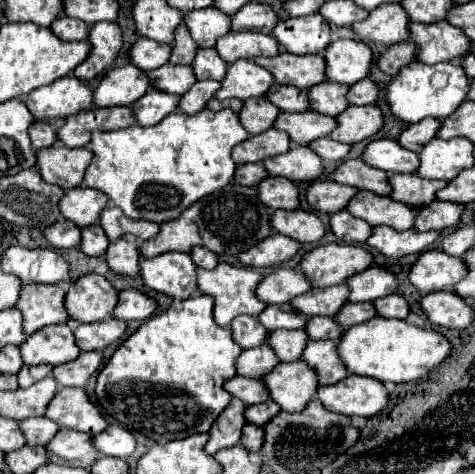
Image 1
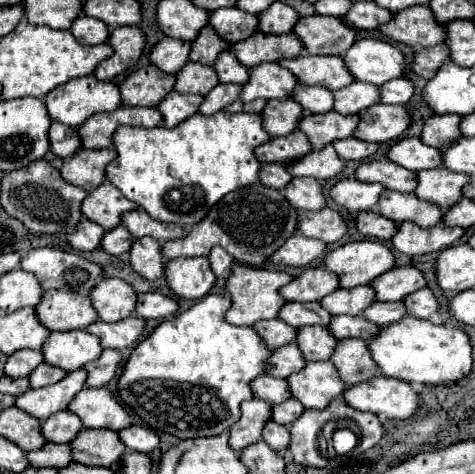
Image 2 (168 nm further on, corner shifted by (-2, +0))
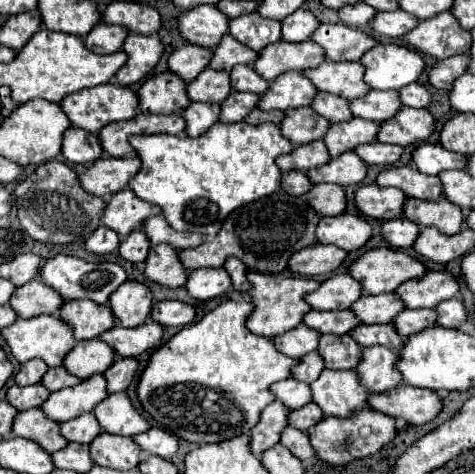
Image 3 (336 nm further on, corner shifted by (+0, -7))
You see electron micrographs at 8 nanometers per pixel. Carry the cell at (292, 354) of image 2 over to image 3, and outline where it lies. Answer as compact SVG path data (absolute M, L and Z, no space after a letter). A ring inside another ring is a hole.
M312 351L302 359L298 359L298 363L292 367L292 377L302 383L312 383L314 379L318 379L322 369L324 369L322 357L316 351Z

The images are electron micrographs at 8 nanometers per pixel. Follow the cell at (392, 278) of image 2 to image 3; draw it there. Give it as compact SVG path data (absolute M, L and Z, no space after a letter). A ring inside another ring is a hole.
M426 271L420 279L404 281L396 295L402 299L406 309L432 309L436 303L450 299L458 293L458 281L446 271Z

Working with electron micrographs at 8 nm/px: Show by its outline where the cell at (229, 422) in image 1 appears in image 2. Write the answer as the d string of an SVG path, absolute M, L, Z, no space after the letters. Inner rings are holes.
M260 398L242 404L242 418L230 428L230 446L240 452L246 446L262 440L262 428L272 418L272 406Z

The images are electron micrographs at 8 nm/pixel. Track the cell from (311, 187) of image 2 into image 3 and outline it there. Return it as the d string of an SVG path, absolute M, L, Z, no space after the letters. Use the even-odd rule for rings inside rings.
M318 183L312 185L312 189L304 195L306 203L318 213L318 215L338 215L346 209L344 199L344 187L332 185L332 183Z

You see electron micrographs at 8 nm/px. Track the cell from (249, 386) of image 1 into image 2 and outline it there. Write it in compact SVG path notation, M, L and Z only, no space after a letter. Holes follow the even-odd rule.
M264 374L252 382L252 392L256 398L266 400L268 404L280 404L288 398L292 398L292 392L288 388L288 382L282 378L274 378L270 374Z

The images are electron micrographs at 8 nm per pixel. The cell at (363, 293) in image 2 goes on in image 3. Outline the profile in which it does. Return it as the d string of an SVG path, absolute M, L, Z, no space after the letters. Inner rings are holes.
M394 293L382 295L362 295L350 305L350 311L360 319L360 323L390 323L398 311L402 311L402 301Z

